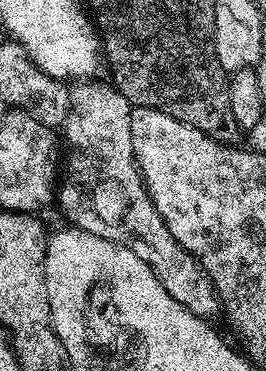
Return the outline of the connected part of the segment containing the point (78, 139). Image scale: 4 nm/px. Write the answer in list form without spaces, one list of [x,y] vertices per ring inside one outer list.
[[[100,79],[73,84],[71,89],[72,102],[68,105],[68,114],[65,117],[63,114],[62,117],[62,125],[64,121],[62,141],[63,144],[64,141],[68,144],[68,162],[65,165],[63,162],[62,180],[58,185],[58,205],[60,201],[60,209],[68,220],[65,222],[73,229],[81,229],[98,239],[106,239],[110,243],[118,243],[134,251],[134,255],[138,255],[142,263],[152,268],[154,275],[158,275],[162,287],[166,287],[168,294],[178,303],[182,303],[182,307],[205,319],[213,319],[212,317],[216,316],[219,318],[222,306],[220,297],[212,286],[212,280],[208,278],[204,268],[197,263],[196,257],[182,248],[178,239],[174,239],[174,235],[170,235],[170,227],[166,227],[162,215],[158,215],[158,207],[154,207],[148,189],[144,185],[144,177],[136,166],[130,131],[133,106],[128,104],[127,99],[118,92],[115,85],[111,83],[103,85]]]

